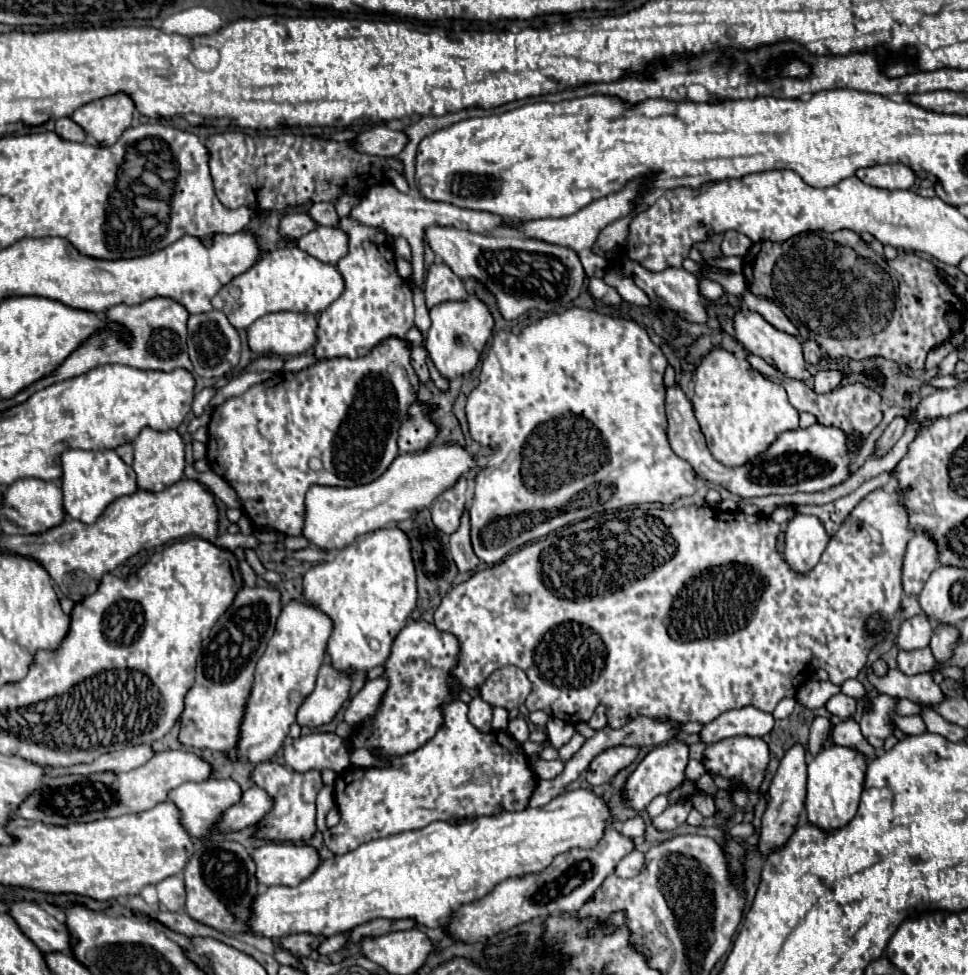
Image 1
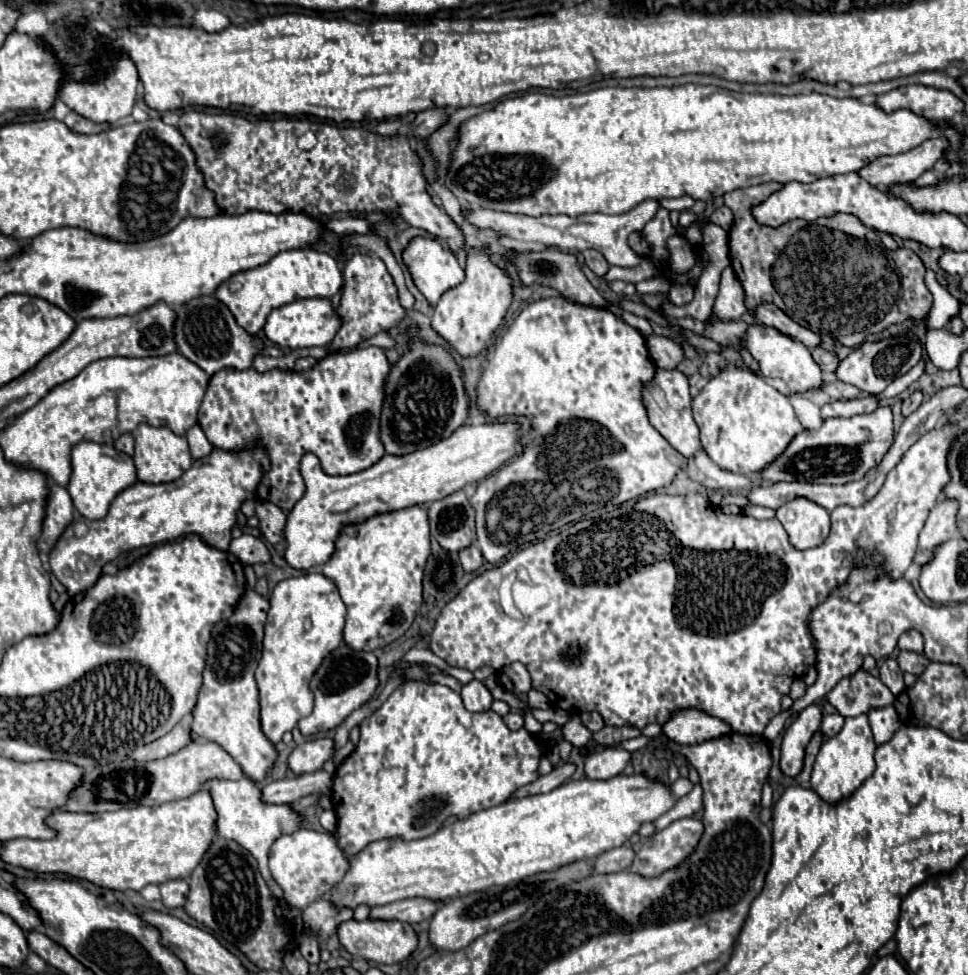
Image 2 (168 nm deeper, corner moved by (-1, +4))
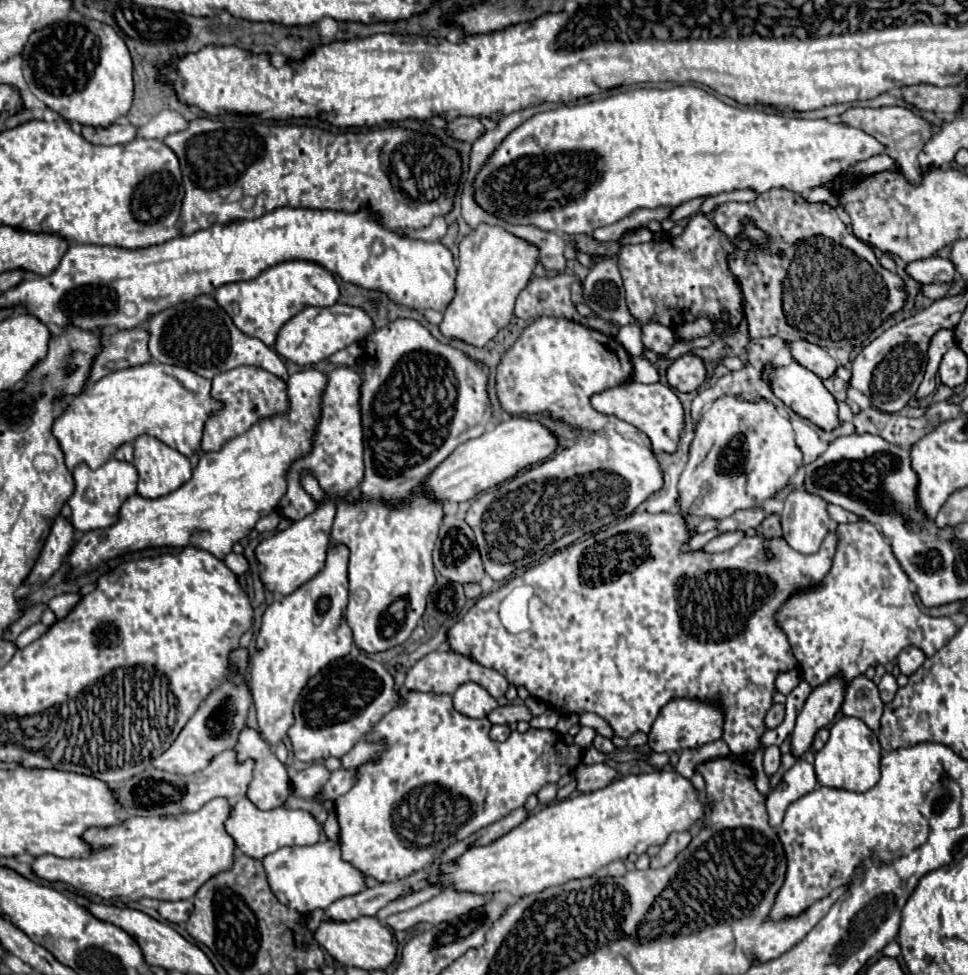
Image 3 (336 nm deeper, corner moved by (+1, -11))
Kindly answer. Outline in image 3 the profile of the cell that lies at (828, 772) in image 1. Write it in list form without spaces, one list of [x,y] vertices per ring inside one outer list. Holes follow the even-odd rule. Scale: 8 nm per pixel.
[[[843,716],[831,726],[831,738],[815,756],[815,774],[821,786],[849,792],[867,792],[879,780],[879,760],[881,744],[877,740],[877,734],[871,732],[865,722]]]

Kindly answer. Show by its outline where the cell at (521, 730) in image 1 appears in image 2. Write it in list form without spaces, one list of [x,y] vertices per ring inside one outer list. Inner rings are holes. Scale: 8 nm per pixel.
[[[509,711],[505,717],[503,717],[503,723],[511,729],[511,731],[517,731],[523,727],[523,715],[517,713],[517,711]]]

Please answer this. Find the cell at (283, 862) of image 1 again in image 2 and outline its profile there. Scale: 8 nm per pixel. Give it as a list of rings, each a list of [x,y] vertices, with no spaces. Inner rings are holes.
[[[299,829],[297,833],[283,835],[271,845],[269,871],[275,883],[283,889],[285,907],[303,911],[309,903],[323,897],[323,893],[327,893],[331,885],[339,885],[343,873],[347,873],[347,857],[339,849],[333,833]]]

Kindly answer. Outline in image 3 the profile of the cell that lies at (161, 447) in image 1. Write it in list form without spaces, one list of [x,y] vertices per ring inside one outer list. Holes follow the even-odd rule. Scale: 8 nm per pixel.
[[[139,436],[133,442],[135,448],[135,460],[133,466],[139,472],[139,482],[137,482],[137,494],[141,494],[143,498],[161,498],[173,490],[177,490],[179,486],[183,486],[189,478],[191,478],[191,464],[189,460],[177,452],[175,448],[169,448],[167,444],[163,444],[161,440],[153,438],[153,436]]]

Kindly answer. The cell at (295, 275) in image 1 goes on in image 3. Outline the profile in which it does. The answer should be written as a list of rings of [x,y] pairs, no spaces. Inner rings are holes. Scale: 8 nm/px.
[[[293,260],[293,262],[283,262],[277,266],[271,266],[253,280],[225,284],[225,286],[217,288],[213,298],[225,312],[231,312],[229,308],[231,306],[232,320],[243,334],[257,338],[267,346],[273,346],[279,328],[289,318],[293,318],[297,312],[301,312],[303,308],[307,308],[307,306],[325,308],[325,306],[337,304],[339,286],[337,286],[333,274],[327,272],[323,266],[319,266],[315,262]]]

